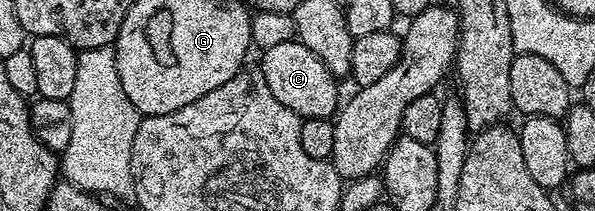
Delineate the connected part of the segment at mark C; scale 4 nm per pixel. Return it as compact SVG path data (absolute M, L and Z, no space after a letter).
M298 41L280 43L277 47L262 50L263 62L257 65L259 72L265 75L265 83L269 83L269 91L277 98L277 103L289 107L300 119L309 117L334 118L341 105L341 96L337 86L337 78L321 63L309 47Z

